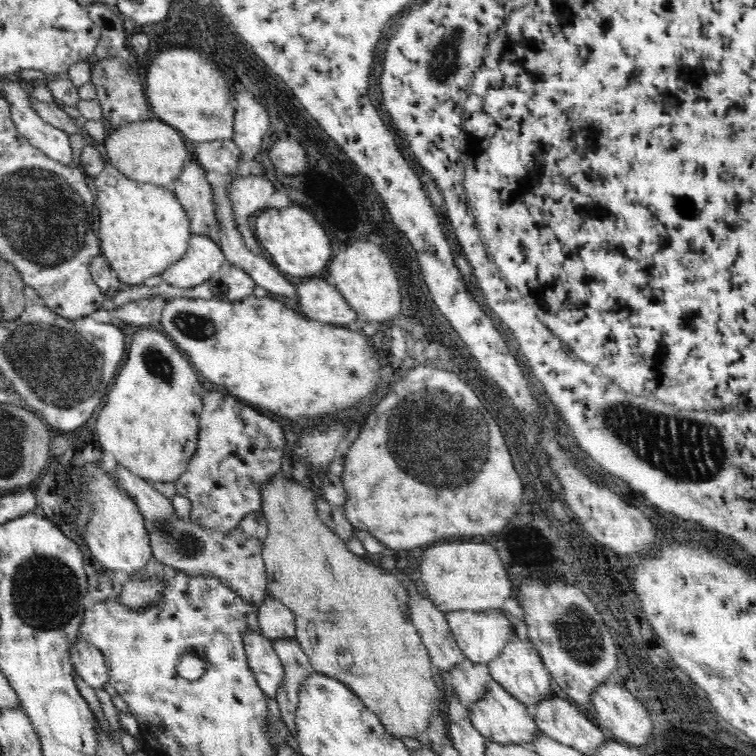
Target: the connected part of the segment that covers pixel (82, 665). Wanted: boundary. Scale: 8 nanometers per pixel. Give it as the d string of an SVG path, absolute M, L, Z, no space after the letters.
M81 639L72 646L72 663L76 674L92 688L104 688L110 680L110 667L104 653L88 641Z

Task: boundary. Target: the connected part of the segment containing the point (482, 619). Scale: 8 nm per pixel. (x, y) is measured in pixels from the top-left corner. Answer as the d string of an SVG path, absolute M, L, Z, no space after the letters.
M452 609L445 613L454 638L468 660L474 663L489 664L505 647L509 636L514 632L514 626L508 621L501 609L485 611L469 611L468 609Z

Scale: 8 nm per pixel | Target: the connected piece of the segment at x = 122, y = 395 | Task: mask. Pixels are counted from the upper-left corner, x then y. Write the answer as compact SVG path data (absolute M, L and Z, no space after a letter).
M140 325L130 336L126 362L118 371L106 393L106 402L98 412L96 432L102 449L111 452L118 464L132 474L153 483L173 481L186 471L196 450L198 418L203 405L204 386L192 370L192 362L160 326Z

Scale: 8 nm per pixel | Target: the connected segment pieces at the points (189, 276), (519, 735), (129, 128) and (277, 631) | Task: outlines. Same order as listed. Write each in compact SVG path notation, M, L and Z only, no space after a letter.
M194 233L186 252L159 275L164 282L178 288L192 288L215 278L226 260L222 247L204 233Z
M494 679L488 682L488 692L482 696L480 702L470 706L472 723L487 739L498 744L512 744L530 747L536 736L542 734L542 730L536 724L535 716L526 709L524 702L516 699L500 683Z
M157 117L126 121L118 125L108 132L104 144L109 162L120 169L120 172L139 181L166 185L172 190L172 179L179 173L183 160L191 156L186 139L180 131Z
M280 597L264 598L257 616L262 634L272 637L295 637L296 619L292 609Z

